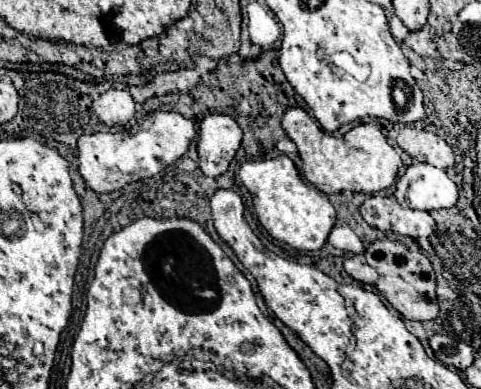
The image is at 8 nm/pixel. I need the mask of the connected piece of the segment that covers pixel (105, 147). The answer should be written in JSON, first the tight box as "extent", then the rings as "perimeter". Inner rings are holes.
{"extent":[78,112,196,192],"perimeter":[[[150,112],[122,132],[88,134],[78,138],[78,162],[84,182],[96,192],[120,190],[130,182],[150,178],[182,158],[196,136],[192,120],[178,112]]]}

